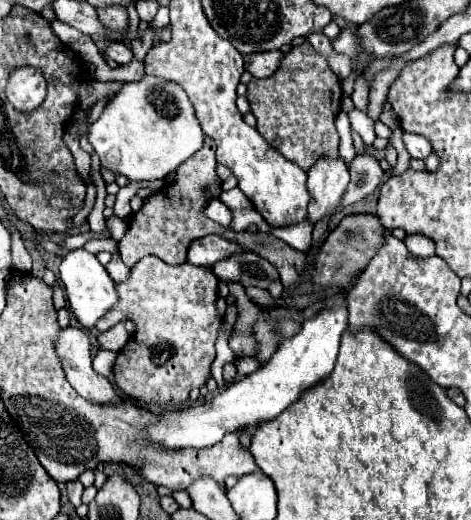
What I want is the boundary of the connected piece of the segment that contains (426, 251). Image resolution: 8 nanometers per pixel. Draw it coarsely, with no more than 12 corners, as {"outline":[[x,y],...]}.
{"outline":[[420,234],[406,236],[410,254],[428,258],[434,254],[434,242]]}

